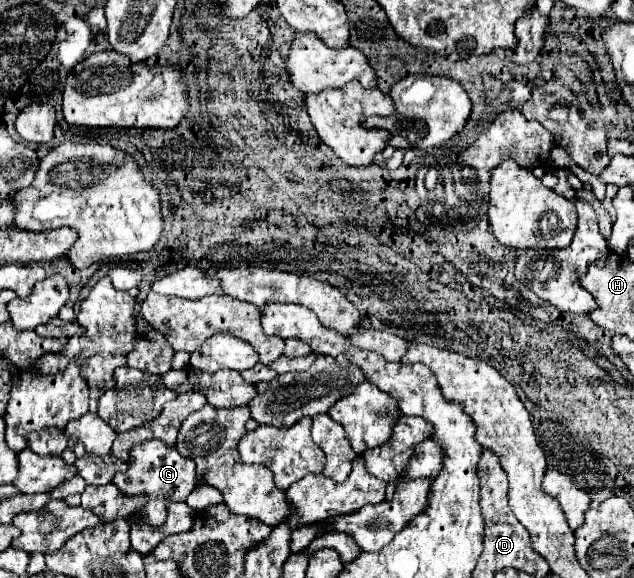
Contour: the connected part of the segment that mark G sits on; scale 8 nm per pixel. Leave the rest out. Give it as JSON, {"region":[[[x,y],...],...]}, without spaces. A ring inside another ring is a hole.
{"region":[[[156,439],[134,445],[132,457],[128,457],[128,471],[116,473],[112,483],[116,483],[116,487],[126,495],[146,495],[148,497],[144,507],[130,517],[128,522],[132,523],[136,516],[142,516],[144,523],[148,523],[152,527],[164,525],[166,513],[168,513],[168,503],[186,501],[188,493],[192,493],[198,487],[196,473],[194,473],[194,461],[188,457],[182,457],[176,451],[176,447],[164,445],[164,441],[156,441]]]}

